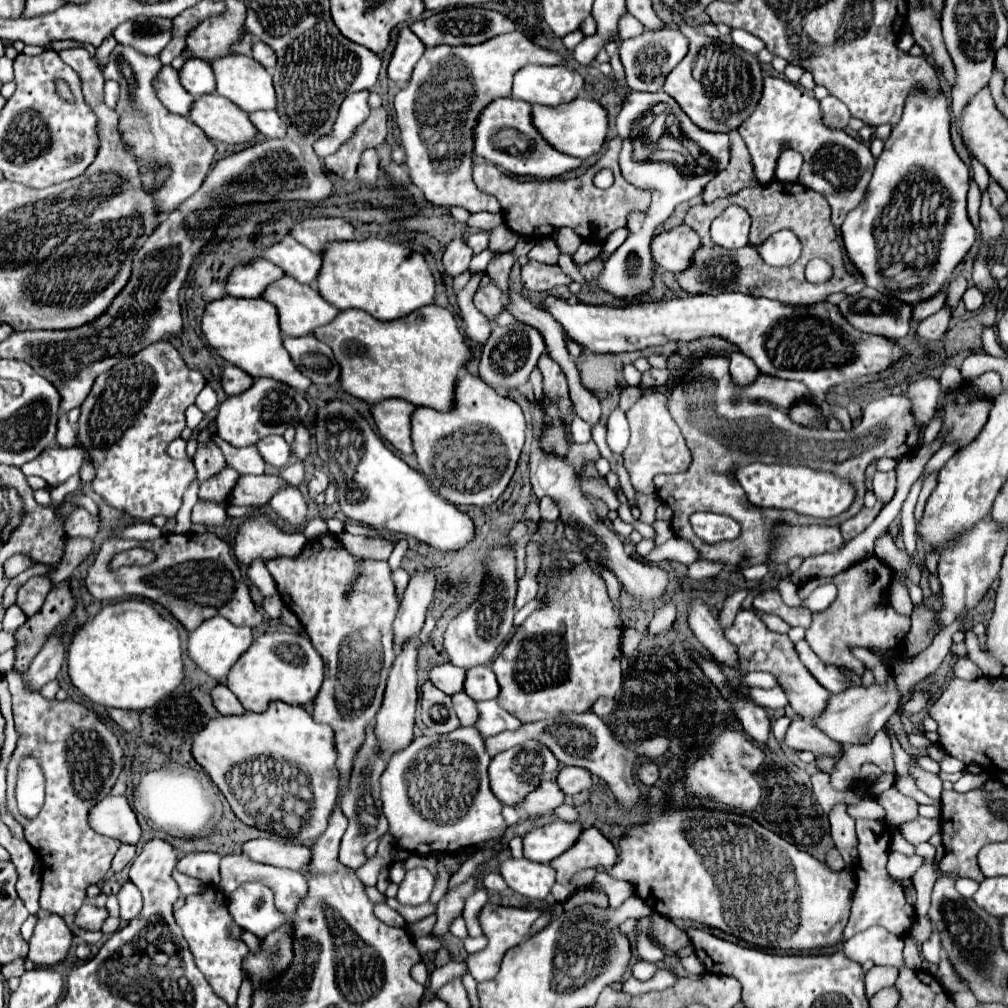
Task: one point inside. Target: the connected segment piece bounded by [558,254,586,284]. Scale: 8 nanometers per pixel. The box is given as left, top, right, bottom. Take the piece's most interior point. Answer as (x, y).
(565, 261)

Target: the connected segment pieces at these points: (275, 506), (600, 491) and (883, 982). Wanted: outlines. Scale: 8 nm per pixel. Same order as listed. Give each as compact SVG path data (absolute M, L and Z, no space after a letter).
M284 486L278 494L274 494L274 498L270 500L270 508L292 530L298 530L298 526L306 518L306 504L302 504L302 494L296 486Z
M582 478L582 492L586 496L596 496L596 498L602 498L606 502L606 506L614 512L618 512L620 508L620 502L618 498L614 496L614 492L608 488L608 484L604 480L584 480Z
M872 966L866 972L866 994L868 994L868 998L874 996L884 986L892 986L896 982L896 976L898 976L896 972L898 970L894 966Z

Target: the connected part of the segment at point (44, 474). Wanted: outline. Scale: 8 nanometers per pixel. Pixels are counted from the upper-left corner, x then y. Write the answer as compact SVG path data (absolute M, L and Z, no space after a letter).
M76 440L76 444L70 448L62 448L56 444L52 448L46 448L38 458L34 458L30 462L30 470L34 476L44 478L52 486L58 486L80 470L84 458L86 448L80 440Z

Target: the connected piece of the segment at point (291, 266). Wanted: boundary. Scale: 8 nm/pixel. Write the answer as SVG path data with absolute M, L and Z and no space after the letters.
M286 236L278 244L266 248L262 256L280 266L288 276L310 286L316 284L316 278L322 268L322 256L308 250L292 236Z

